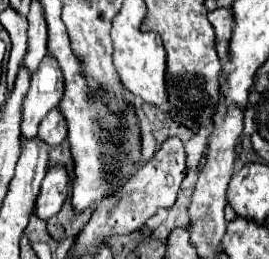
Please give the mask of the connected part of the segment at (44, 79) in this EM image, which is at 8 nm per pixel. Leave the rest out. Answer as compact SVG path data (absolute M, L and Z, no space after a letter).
M49 55L43 59L41 67L31 75L31 87L23 99L23 119L21 119L21 139L35 139L37 137L37 125L45 119L45 115L57 107L57 103L61 101L63 95L63 75L61 69L57 67L57 63L53 63L53 59L49 59Z

